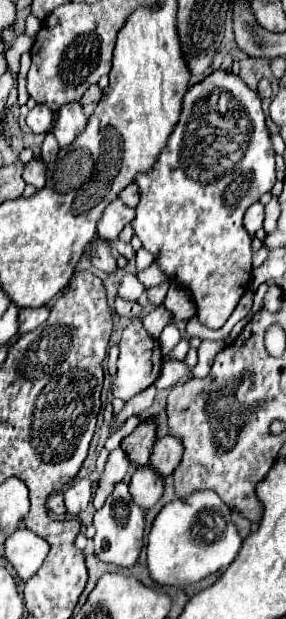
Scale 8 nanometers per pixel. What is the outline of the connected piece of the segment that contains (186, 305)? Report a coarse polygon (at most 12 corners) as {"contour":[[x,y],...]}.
{"contour":[[170,283],[164,306],[174,320],[196,316],[190,294]]}

